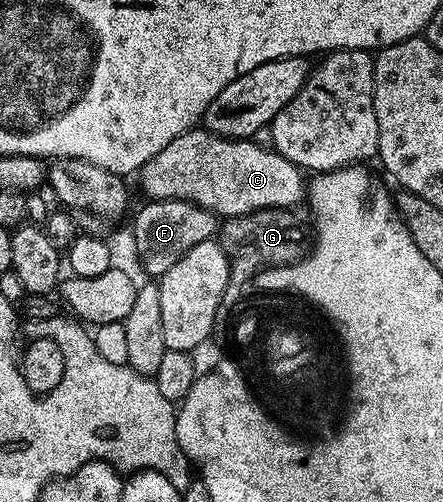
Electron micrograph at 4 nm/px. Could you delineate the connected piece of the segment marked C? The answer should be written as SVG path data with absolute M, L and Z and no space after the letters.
M194 128L175 136L163 152L155 152L147 164L139 171L141 190L149 200L179 200L212 210L214 215L234 218L240 214L250 214L255 210L265 210L268 206L282 208L296 207L296 202L303 198L302 171L287 161L268 145L256 146L256 141L240 138L220 138L204 128Z

